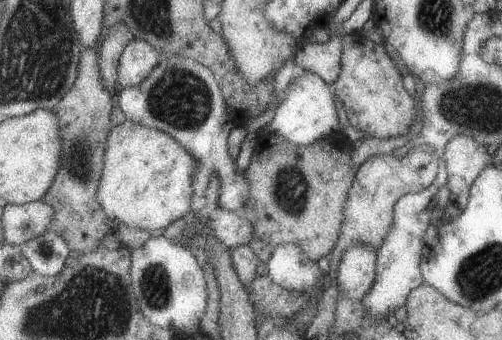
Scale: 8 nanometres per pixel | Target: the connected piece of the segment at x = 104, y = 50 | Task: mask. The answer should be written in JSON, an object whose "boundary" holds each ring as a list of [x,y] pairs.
{"boundary":[[[119,23],[107,29],[107,37],[103,39],[98,49],[98,65],[102,84],[111,94],[118,90],[116,83],[118,58],[130,39],[128,28]]]}

